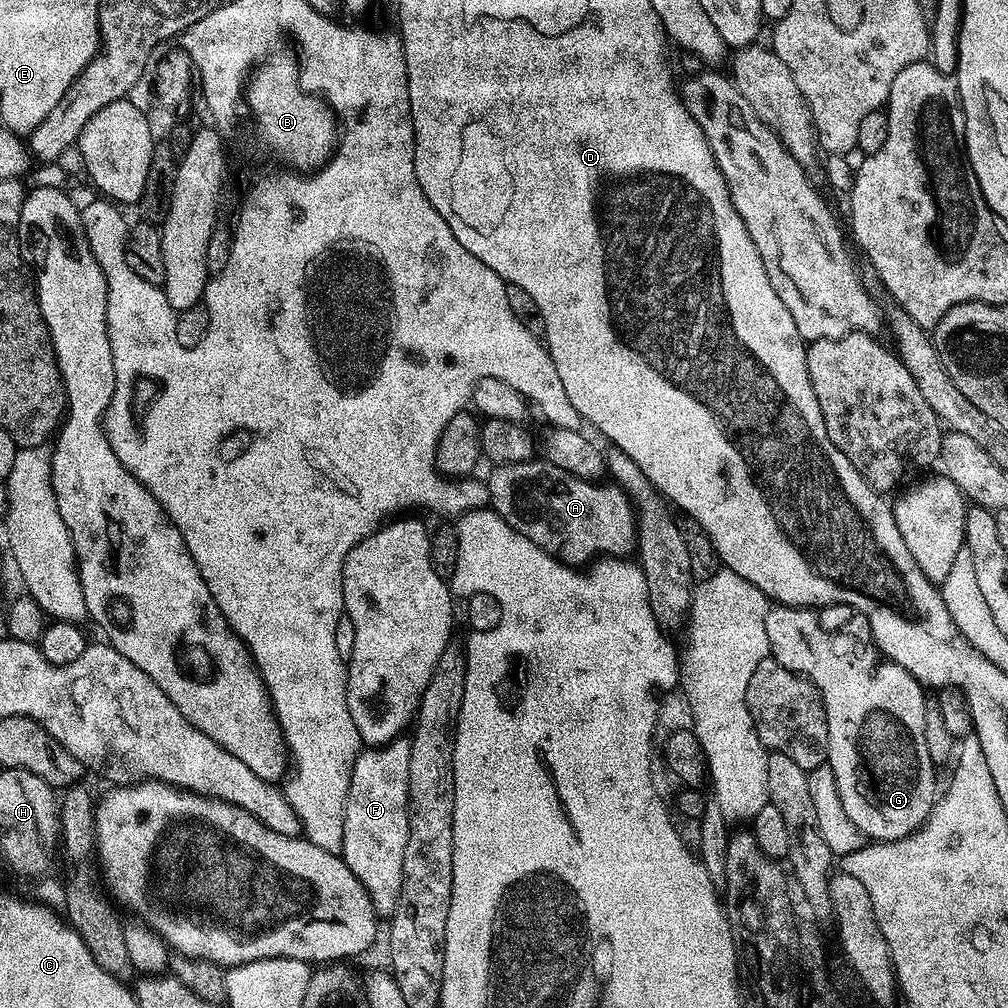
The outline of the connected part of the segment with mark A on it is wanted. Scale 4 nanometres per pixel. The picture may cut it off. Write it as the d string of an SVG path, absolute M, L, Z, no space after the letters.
M533 458L521 464L502 464L493 467L491 471L492 473L486 476L491 511L497 512L508 525L518 530L518 534L530 538L534 546L550 553L561 564L584 566L601 554L610 558L624 558L629 555L628 551L631 553L635 549L634 509L621 488L599 488L599 483L578 478L544 458Z

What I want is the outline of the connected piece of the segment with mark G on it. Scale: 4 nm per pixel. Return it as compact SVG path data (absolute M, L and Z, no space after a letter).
M773 603L766 610L766 638L768 639L768 651L771 659L777 660L786 670L798 672L805 676L812 685L820 691L820 696L824 699L824 713L826 714L826 726L828 727L828 758L826 763L834 770L834 791L842 798L842 807L846 809L846 815L850 817L850 822L858 826L858 830L869 841L880 840L879 842L891 842L900 840L904 836L911 836L932 813L932 805L938 799L938 788L936 792L936 772L937 765L932 763L930 753L926 751L926 714L924 713L925 689L906 670L895 666L888 668L876 668L878 652L875 647L863 644L856 636L847 636L844 632L827 632L820 625L820 620L815 611L807 608L795 608L789 604Z

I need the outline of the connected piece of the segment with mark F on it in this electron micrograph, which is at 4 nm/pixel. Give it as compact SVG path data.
M397 738L383 746L372 746L361 751L354 762L350 790L346 794L344 811L344 848L346 866L362 882L377 917L391 918L396 914L404 881L404 855L408 841L408 783L410 782L411 739Z

